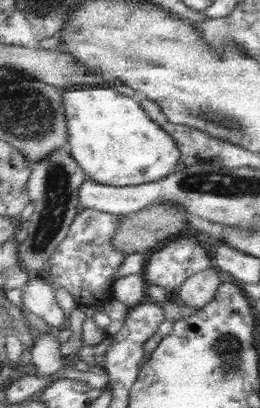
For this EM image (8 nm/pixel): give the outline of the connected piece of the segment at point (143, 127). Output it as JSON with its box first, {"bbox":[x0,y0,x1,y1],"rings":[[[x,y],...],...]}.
{"bbox":[62,84,181,187],"rings":[[[70,84],[62,90],[69,123],[70,153],[88,178],[104,185],[126,187],[160,181],[176,171],[176,165],[181,158],[181,149],[176,146],[176,138],[150,119],[142,109],[141,103],[134,101],[132,97],[124,97],[111,87]]]}

